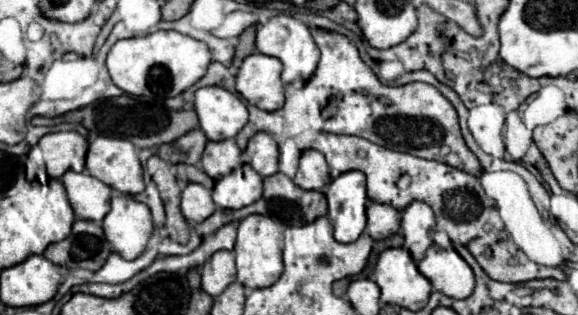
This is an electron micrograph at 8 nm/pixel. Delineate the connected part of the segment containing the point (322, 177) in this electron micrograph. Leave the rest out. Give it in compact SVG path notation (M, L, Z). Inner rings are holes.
M304 150L294 182L304 190L322 190L330 182L330 172L324 156L316 150Z

